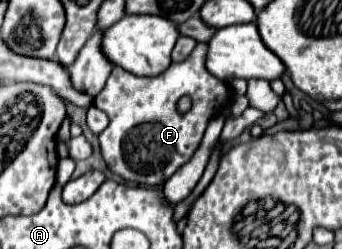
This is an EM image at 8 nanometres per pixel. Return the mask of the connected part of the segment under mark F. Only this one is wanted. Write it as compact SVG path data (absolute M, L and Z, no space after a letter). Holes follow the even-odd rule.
M199 43L185 61L171 63L169 69L157 77L137 77L123 67L111 71L93 105L109 117L109 127L99 135L99 143L103 159L113 173L125 181L153 187L163 185L193 157L209 121L221 115L229 103L229 85L207 71L205 59L207 43ZM183 95L193 101L189 115L177 113L177 101Z

